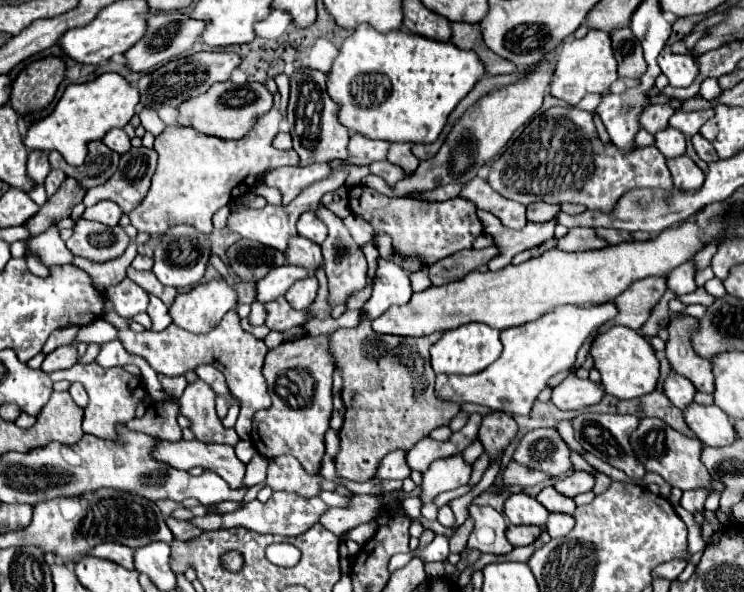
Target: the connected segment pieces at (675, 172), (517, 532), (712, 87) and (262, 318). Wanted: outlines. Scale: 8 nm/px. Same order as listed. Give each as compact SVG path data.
M678 156L672 160L666 160L672 178L674 178L674 188L684 190L684 192L696 192L704 184L704 172L688 158L688 156Z
M508 526L506 538L512 546L528 546L540 536L538 526Z
M704 78L700 84L700 94L707 100L714 100L722 93L716 78Z
M252 302L252 312L250 312L250 322L252 324L264 324L266 322L266 310L260 302Z

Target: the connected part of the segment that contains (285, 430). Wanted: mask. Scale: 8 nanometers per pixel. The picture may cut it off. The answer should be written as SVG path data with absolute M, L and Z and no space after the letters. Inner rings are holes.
M330 334L300 336L292 342L282 342L270 350L264 362L264 378L272 406L254 414L256 446L262 456L276 458L292 454L308 474L318 474L326 452L324 434L330 428L332 416L332 374L334 356L330 356Z

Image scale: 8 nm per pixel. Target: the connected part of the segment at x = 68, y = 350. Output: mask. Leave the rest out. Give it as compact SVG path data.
M60 346L54 352L50 352L44 362L42 362L42 370L44 372L54 372L54 370L62 370L62 368L70 368L74 362L78 360L78 350L76 346Z

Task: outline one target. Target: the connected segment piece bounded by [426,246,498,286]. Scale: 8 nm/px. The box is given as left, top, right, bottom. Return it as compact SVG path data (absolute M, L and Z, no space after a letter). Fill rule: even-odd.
M496 246L484 248L484 250L462 250L462 252L456 252L454 256L446 256L446 260L438 260L430 264L426 272L434 286L442 286L466 276L468 272L478 270L478 266L488 264L488 260L496 254L498 254Z

